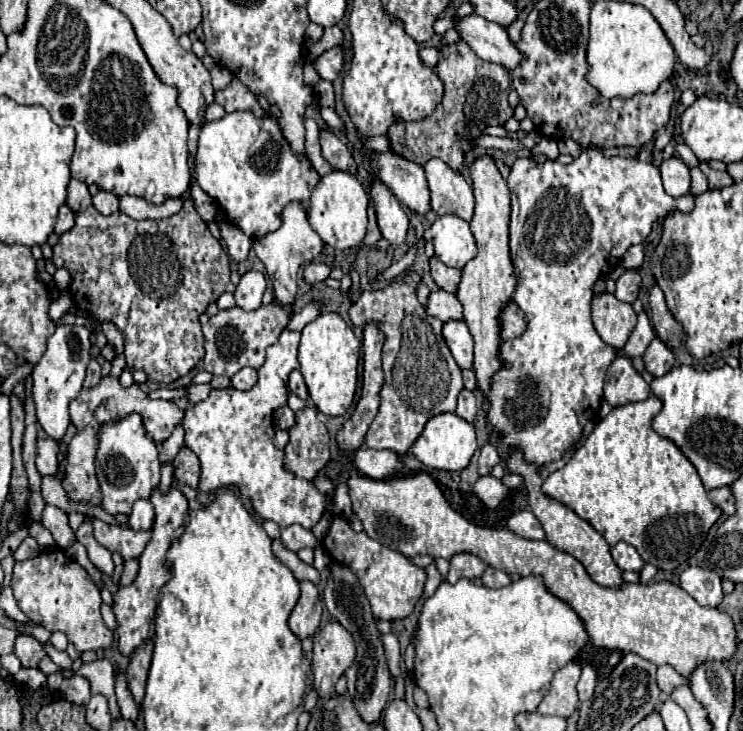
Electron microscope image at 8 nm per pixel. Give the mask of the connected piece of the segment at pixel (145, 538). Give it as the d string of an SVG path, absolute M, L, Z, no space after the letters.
M93 518L93 534L101 546L105 546L109 552L119 552L125 560L139 558L151 538L151 532L135 532L131 528L111 526L97 518Z

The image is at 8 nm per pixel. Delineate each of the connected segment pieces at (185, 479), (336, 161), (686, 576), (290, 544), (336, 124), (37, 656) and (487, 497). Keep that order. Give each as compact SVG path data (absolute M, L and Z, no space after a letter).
M181 448L179 454L175 456L175 478L191 488L197 488L199 484L199 458L193 450L189 448Z
M327 130L321 132L321 150L323 150L325 160L327 160L335 170L343 170L343 172L349 172L349 174L357 174L359 166L357 166L357 162L353 160L353 154L349 152L349 148L347 148L337 136L333 136L333 134L327 132Z
M691 566L681 574L681 588L691 594L701 606L715 608L723 600L721 578L707 568Z
M293 524L293 526L289 526L289 528L285 528L281 532L281 542L283 542L283 546L287 550L297 552L301 548L315 548L317 538L315 538L315 534L311 530L305 530L299 524Z
M321 108L321 118L331 126L331 128L337 128L337 130L345 130L345 124L341 122L341 118L337 116L337 112L333 108Z
M19 634L15 644L15 654L25 668L37 668L37 664L45 658L43 646L33 636L25 636L25 634Z
M481 476L475 482L475 494L487 508L497 508L507 498L509 488L503 486L503 482L493 476Z

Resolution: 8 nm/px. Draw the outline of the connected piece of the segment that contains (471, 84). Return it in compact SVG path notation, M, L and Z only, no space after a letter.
M463 40L439 50L435 72L443 80L443 100L433 110L433 116L417 122L397 120L397 124L391 124L387 136L391 150L407 160L425 164L435 156L447 162L453 170L459 170L465 162L465 150L471 150L469 138L483 134L487 126L505 124L513 116L513 108L507 104L509 72L499 64L481 62Z

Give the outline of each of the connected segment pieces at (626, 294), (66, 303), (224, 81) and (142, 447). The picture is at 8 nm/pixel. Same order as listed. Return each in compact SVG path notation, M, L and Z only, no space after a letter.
M625 270L621 274L621 278L617 280L617 290L615 290L615 298L623 300L623 302L635 302L637 294L641 288L641 276L637 270Z
M63 292L63 294L61 294L61 298L57 298L57 300L53 300L53 302L51 302L49 318L51 318L53 322L59 322L59 320L61 320L61 316L69 310L69 306L71 306L71 304L73 304L73 302L71 302L69 294L67 294L67 292Z
M215 66L211 70L211 82L213 82L215 88L226 88L232 77L233 74L227 68L223 68L223 66Z
M137 412L115 420L113 424L101 424L97 430L99 446L95 454L95 476L101 488L101 508L111 516L129 516L131 506L139 498L149 498L151 490L159 484L159 458L157 446L149 440L141 416Z

